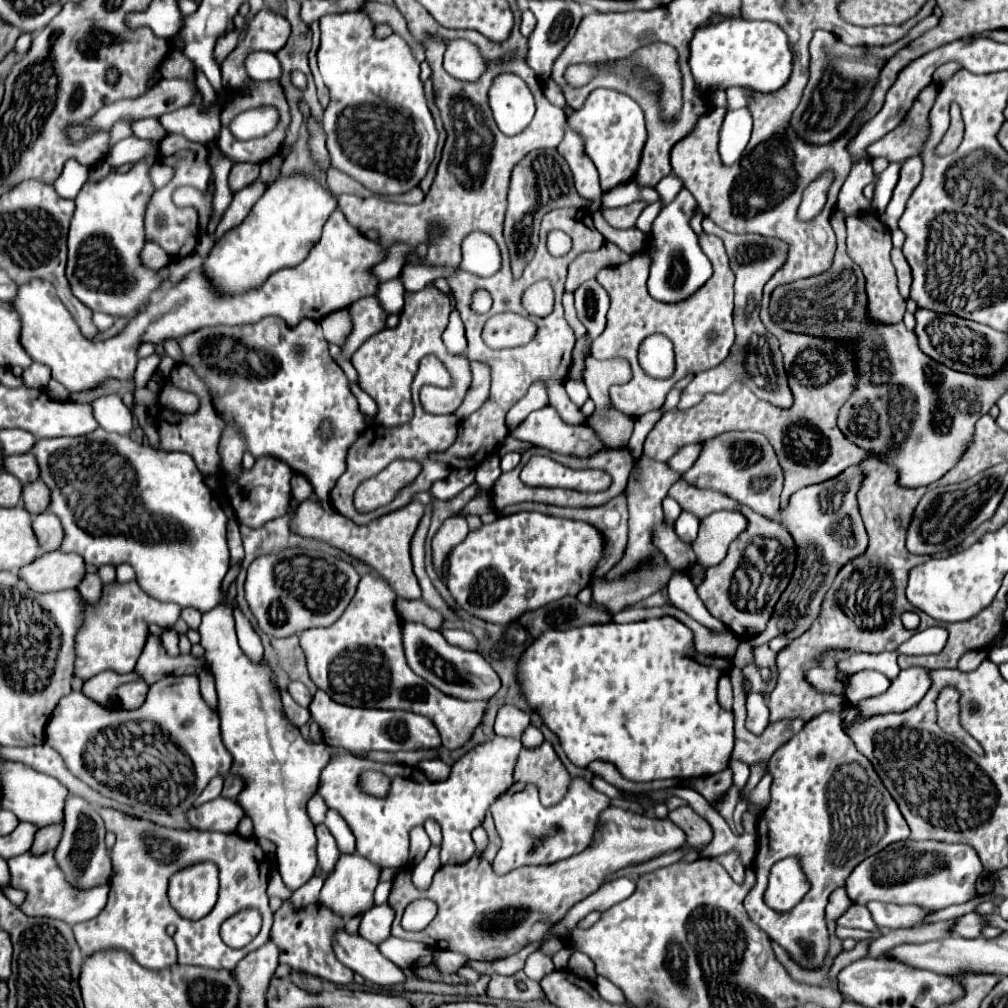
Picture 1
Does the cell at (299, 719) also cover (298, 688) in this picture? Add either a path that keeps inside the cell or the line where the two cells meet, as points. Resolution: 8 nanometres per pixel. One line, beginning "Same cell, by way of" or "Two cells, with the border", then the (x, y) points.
Two cells, with the border (286, 691), (289, 692), (289, 695), (291, 695), (291, 697), (299, 705), (309, 708)

